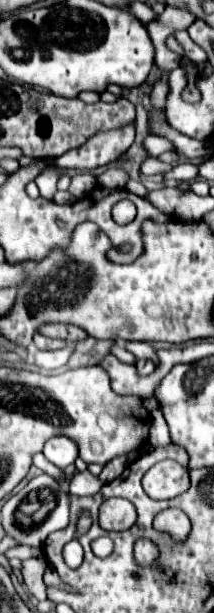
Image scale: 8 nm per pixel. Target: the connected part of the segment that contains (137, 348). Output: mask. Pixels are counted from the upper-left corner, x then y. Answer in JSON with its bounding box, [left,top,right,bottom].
[125,343,159,367]

